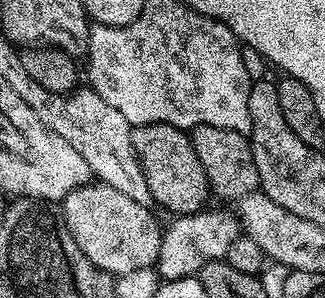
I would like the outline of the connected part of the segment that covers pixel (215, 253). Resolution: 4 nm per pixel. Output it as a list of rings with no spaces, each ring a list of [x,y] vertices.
[[[204,209],[196,215],[180,215],[172,218],[171,224],[163,227],[163,240],[157,270],[160,280],[190,279],[198,276],[199,270],[207,263],[218,259],[226,260],[229,245],[237,241],[241,234],[239,220],[227,211]]]

